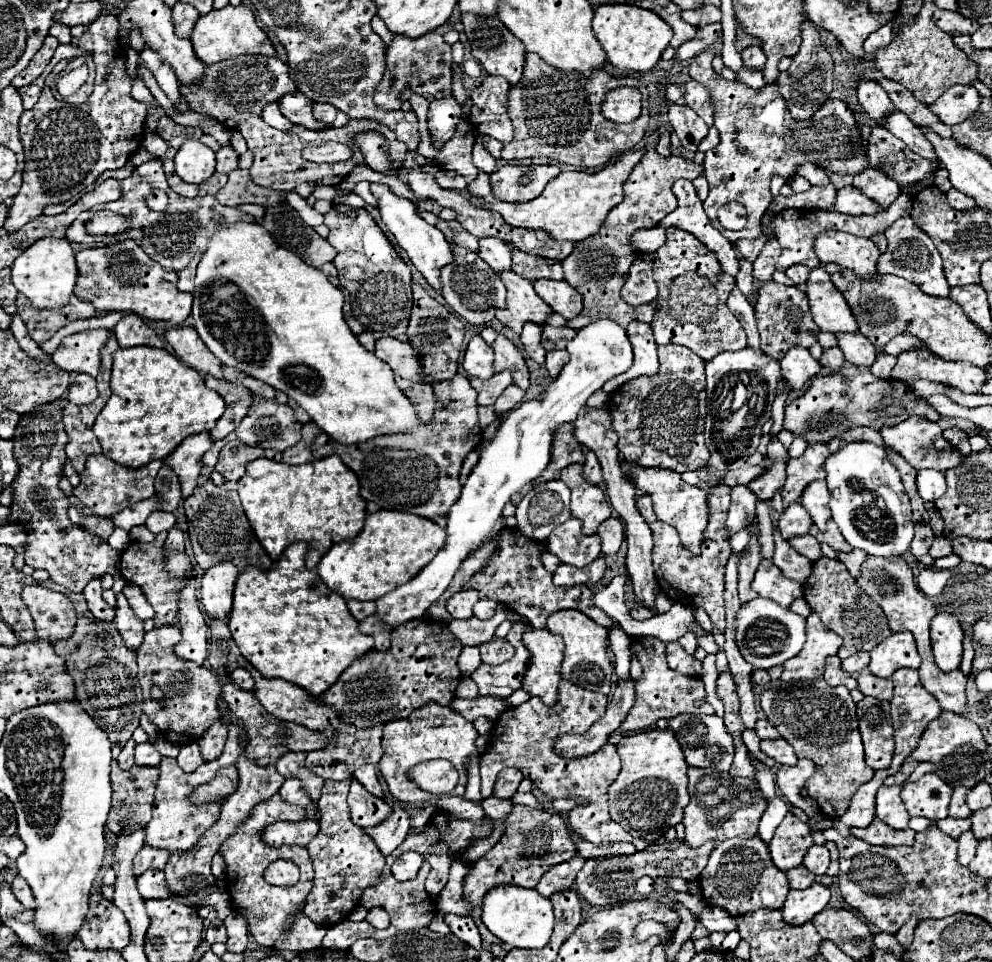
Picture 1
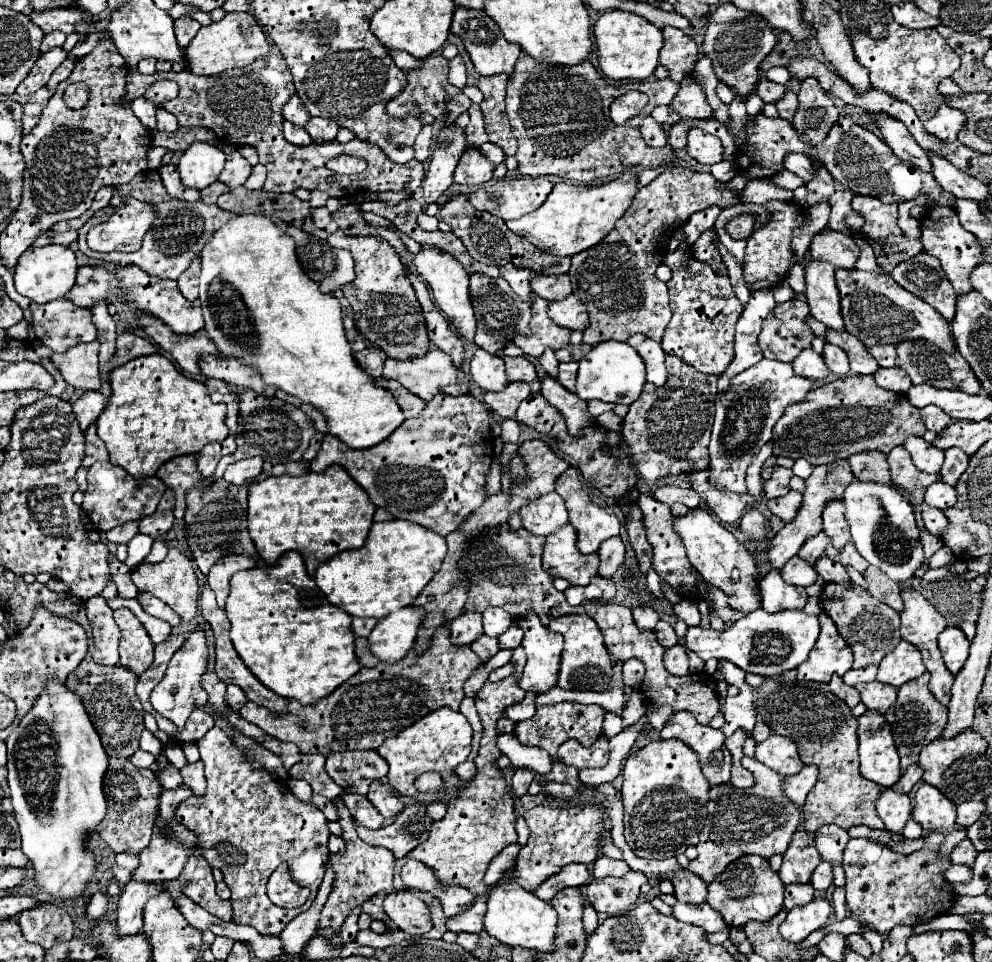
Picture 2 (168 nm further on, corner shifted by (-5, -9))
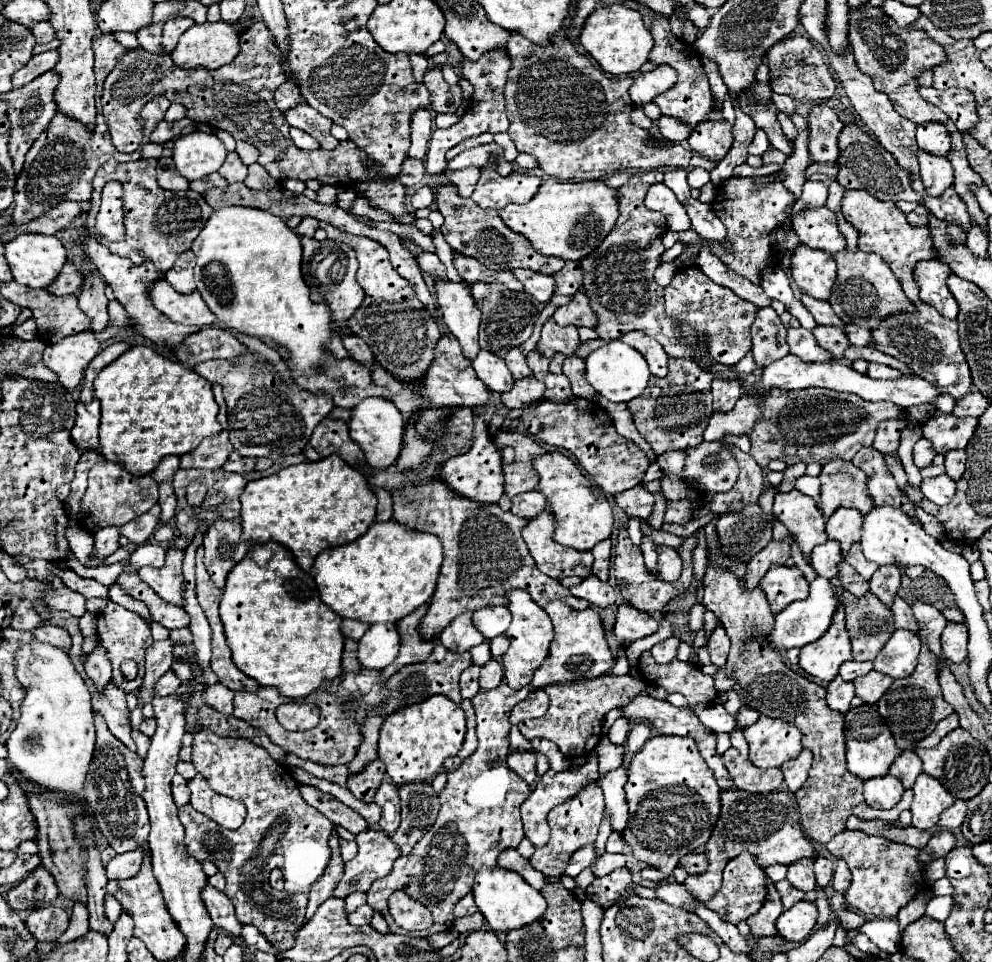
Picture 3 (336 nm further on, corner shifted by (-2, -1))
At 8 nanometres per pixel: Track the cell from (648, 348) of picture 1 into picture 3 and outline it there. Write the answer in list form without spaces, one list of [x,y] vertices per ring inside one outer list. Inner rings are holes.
[[[630,331],[622,337],[622,341],[644,355],[644,359],[650,365],[652,375],[656,375],[656,377],[668,375],[668,355],[666,355],[666,351],[660,347],[660,343],[656,343],[644,331]]]

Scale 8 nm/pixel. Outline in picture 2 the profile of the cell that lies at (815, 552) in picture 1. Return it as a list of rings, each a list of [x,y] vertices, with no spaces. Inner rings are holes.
[[[827,555],[817,561],[815,571],[817,571],[827,583],[843,583],[845,587],[853,587],[851,579],[849,579],[849,575],[847,575],[847,571],[845,571],[845,567],[839,565],[839,563],[835,563],[835,561],[831,561]]]

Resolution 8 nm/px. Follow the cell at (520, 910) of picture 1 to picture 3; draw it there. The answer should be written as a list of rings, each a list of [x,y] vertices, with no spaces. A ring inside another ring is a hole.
[[[500,867],[480,869],[476,873],[472,893],[474,893],[480,913],[484,915],[484,919],[488,921],[488,925],[494,933],[508,933],[512,929],[526,927],[526,925],[542,919],[548,909],[546,899],[536,889],[532,889],[520,875],[516,875],[516,871],[508,871],[508,869],[500,869]]]

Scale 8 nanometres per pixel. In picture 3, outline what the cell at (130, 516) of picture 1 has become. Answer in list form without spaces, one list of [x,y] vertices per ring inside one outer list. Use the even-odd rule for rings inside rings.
[[[102,527],[94,533],[94,555],[100,559],[106,559],[110,553],[114,553],[120,545],[120,529],[118,527]]]

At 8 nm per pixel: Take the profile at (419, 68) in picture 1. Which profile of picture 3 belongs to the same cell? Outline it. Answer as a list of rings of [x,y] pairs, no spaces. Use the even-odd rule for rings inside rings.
[[[440,67],[426,71],[424,85],[430,91],[430,105],[436,113],[456,113],[456,109],[462,105],[462,89],[454,85],[450,91],[450,85],[442,79]]]

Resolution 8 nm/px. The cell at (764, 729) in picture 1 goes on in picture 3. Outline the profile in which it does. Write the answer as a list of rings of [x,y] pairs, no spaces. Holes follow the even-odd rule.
[[[742,707],[740,713],[738,713],[738,717],[736,717],[736,723],[738,723],[738,727],[744,729],[744,727],[756,723],[758,717],[760,717],[760,715],[758,715],[754,709],[750,709],[750,707]]]

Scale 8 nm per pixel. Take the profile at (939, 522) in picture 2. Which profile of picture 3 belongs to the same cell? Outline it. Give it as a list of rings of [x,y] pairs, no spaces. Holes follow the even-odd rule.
[[[896,419],[896,423],[880,423],[880,429],[876,431],[876,439],[874,439],[874,449],[878,449],[884,455],[896,455],[900,431],[904,427],[906,427],[906,419]]]

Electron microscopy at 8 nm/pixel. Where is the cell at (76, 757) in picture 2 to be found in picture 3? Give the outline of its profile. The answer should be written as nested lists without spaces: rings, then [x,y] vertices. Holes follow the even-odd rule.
[[[30,643],[18,649],[16,677],[22,683],[22,687],[26,687],[26,697],[20,707],[22,715],[16,723],[16,729],[6,741],[6,747],[8,747],[6,759],[16,769],[16,773],[22,775],[32,785],[56,795],[72,795],[72,797],[84,799],[84,781],[86,781],[88,767],[94,755],[94,745],[96,745],[90,691],[84,679],[76,673],[70,657],[64,651],[60,651],[58,647],[40,645],[40,643]]]

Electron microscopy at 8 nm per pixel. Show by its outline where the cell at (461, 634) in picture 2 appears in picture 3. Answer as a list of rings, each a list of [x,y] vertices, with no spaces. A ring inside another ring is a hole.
[[[466,611],[458,615],[442,633],[440,643],[448,647],[450,651],[468,651],[474,645],[480,645],[484,641],[484,635],[474,627],[472,623],[472,611]]]

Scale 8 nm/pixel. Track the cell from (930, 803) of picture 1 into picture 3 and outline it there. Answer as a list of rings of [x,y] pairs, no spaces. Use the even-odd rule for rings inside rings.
[[[920,773],[914,783],[914,801],[912,801],[912,825],[916,829],[932,829],[938,823],[942,811],[946,811],[954,797],[938,783],[938,779]]]

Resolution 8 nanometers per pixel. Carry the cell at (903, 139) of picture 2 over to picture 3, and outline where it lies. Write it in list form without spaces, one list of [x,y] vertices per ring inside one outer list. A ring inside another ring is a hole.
[[[922,149],[916,151],[916,157],[918,157],[920,177],[922,177],[926,191],[930,191],[930,195],[942,195],[944,189],[950,187],[954,181],[950,161],[946,157],[932,155]]]

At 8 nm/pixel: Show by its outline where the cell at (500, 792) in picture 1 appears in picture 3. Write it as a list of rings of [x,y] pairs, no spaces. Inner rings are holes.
[[[512,751],[508,755],[508,767],[522,777],[528,785],[534,783],[536,779],[536,755],[532,755],[530,751]]]

